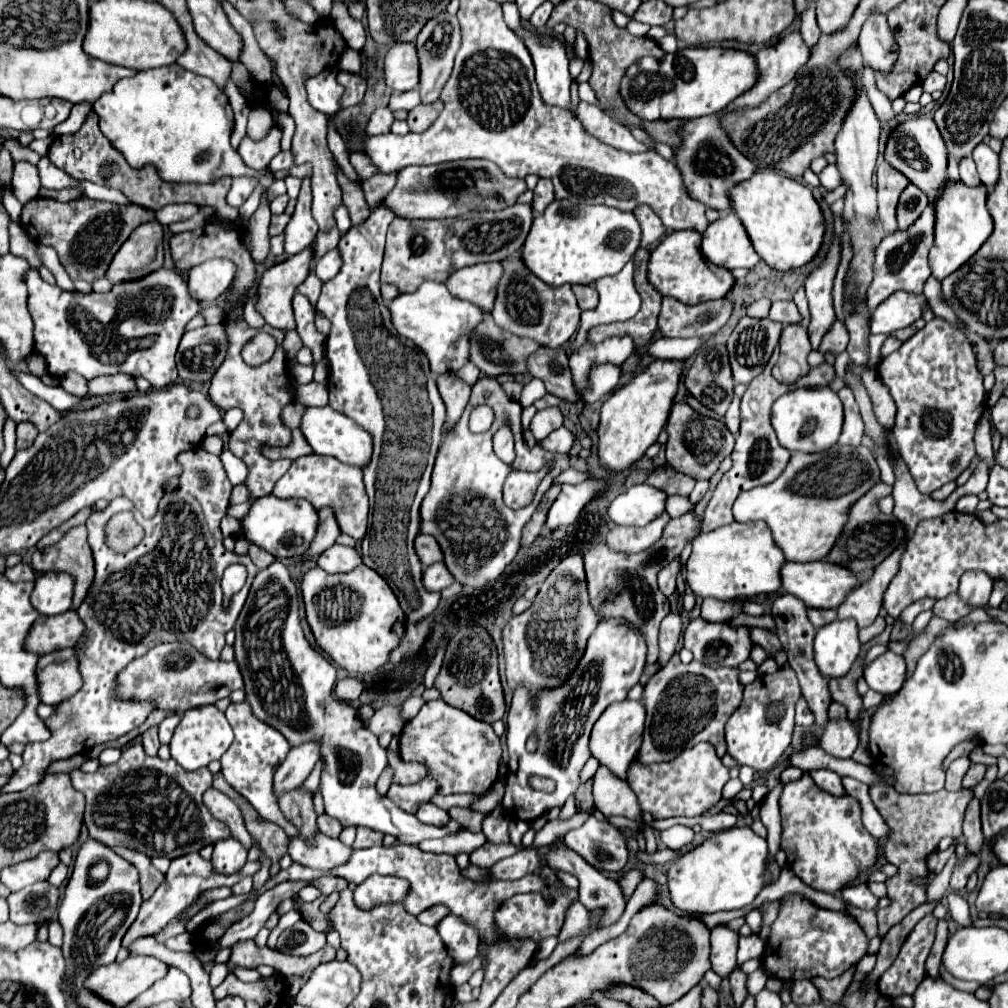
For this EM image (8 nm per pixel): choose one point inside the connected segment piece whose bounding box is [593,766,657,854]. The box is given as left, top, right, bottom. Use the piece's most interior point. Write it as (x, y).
(613, 797)

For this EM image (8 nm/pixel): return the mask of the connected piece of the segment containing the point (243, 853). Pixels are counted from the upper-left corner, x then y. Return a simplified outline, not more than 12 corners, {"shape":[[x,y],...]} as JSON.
{"shape":[[237,838],[215,842],[211,864],[235,874],[247,862]]}

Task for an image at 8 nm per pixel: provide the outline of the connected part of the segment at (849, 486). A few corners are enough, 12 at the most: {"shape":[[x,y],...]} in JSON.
{"shape":[[865,446],[795,452],[735,500],[785,560],[823,560],[877,482]]}

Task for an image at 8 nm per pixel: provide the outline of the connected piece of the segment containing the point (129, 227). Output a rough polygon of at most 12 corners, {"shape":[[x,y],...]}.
{"shape":[[33,198],[23,230],[71,280],[95,282],[155,212]]}

